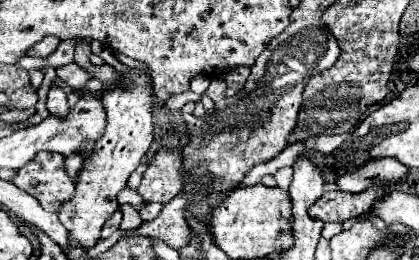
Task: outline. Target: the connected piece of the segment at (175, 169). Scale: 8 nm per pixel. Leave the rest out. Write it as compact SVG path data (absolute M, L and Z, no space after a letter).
M160 148L152 164L146 168L138 186L140 196L146 202L170 202L182 190L182 158L178 150Z

